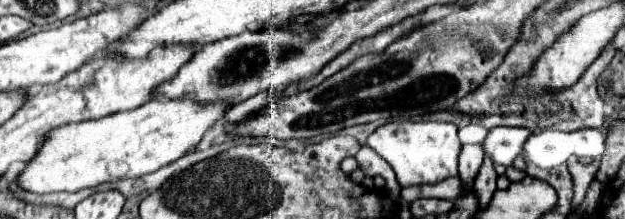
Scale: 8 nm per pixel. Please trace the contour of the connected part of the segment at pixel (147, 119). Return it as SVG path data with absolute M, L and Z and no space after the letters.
M152 99L150 103L144 103L144 107L136 107L130 111L118 111L114 115L106 115L102 119L90 119L90 121L82 121L82 123L70 123L70 125L62 125L56 127L54 131L50 131L50 135L46 135L46 139L42 139L40 147L38 147L38 155L34 155L34 159L30 159L26 163L26 167L18 173L18 187L22 191L30 191L30 193L74 193L80 189L88 189L88 187L96 187L100 183L110 183L110 181L118 181L118 179L126 179L126 177L142 177L146 173L152 173L176 159L180 159L190 147L194 147L202 135L216 123L222 119L222 113L228 109L230 105L220 105L220 103L208 103L208 105L198 105L196 101L190 99Z

